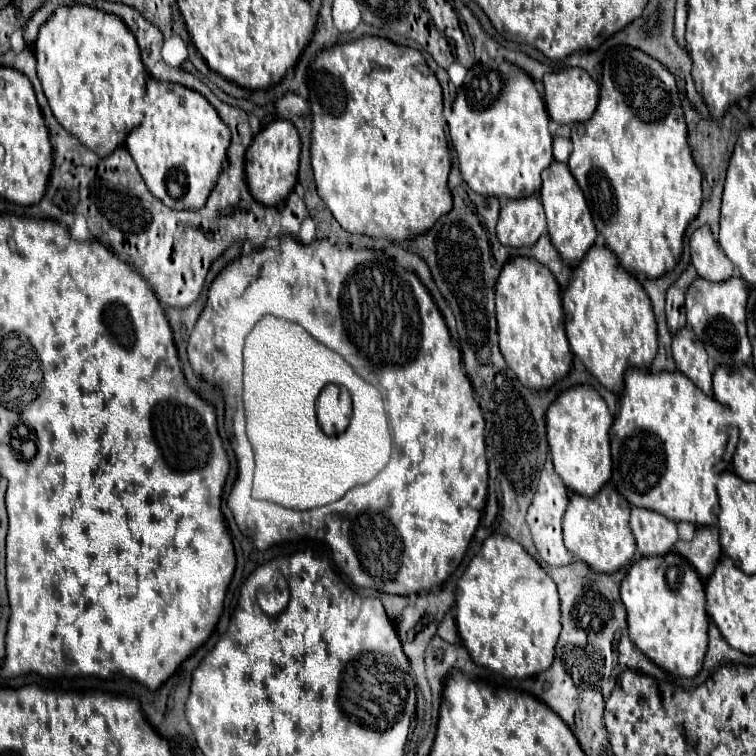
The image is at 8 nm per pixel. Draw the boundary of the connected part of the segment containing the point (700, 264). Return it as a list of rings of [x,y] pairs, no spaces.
[[[701,226],[691,236],[691,262],[697,274],[709,282],[723,282],[735,274],[719,244],[713,240],[709,226]]]

